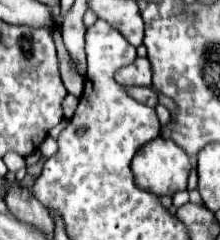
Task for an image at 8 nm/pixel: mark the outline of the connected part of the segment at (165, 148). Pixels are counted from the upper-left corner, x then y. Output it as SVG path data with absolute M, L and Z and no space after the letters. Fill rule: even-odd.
M156 137L150 143L146 143L132 159L132 173L134 173L136 187L156 195L174 195L178 191L184 191L188 183L190 167L192 163L186 151L176 143L172 143L172 139L164 139L164 137Z

